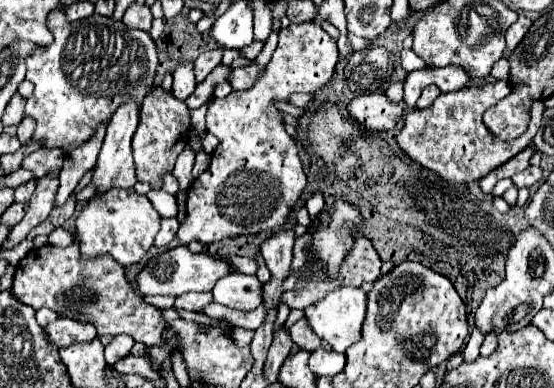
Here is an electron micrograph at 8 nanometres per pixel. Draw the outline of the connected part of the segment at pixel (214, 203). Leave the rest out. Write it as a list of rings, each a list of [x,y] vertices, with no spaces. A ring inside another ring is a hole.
[[[317,21],[291,23],[279,31],[277,49],[253,89],[231,91],[223,99],[213,99],[207,111],[207,131],[219,139],[219,145],[211,155],[209,169],[189,189],[187,217],[177,233],[181,245],[189,245],[191,241],[209,245],[225,237],[279,229],[287,223],[291,209],[307,185],[307,177],[297,155],[297,145],[283,129],[281,111],[273,107],[273,101],[287,101],[291,93],[315,93],[329,83],[337,59],[337,41]],[[231,179],[235,179],[233,187],[223,193],[223,187]],[[265,189],[269,195],[263,199]]]

